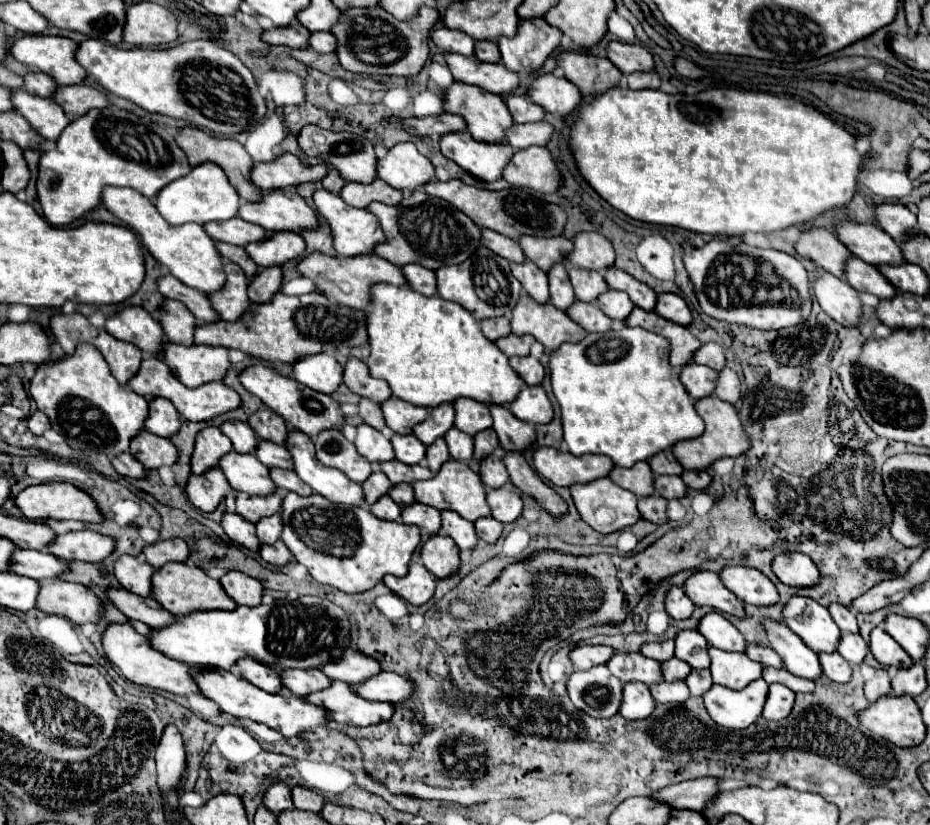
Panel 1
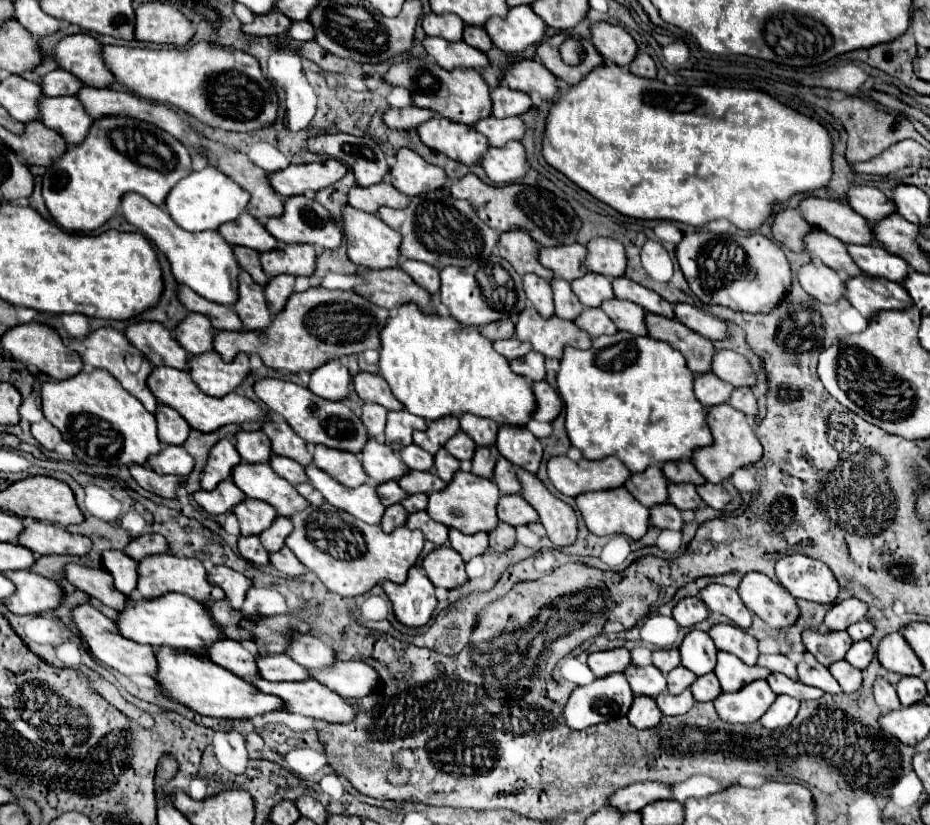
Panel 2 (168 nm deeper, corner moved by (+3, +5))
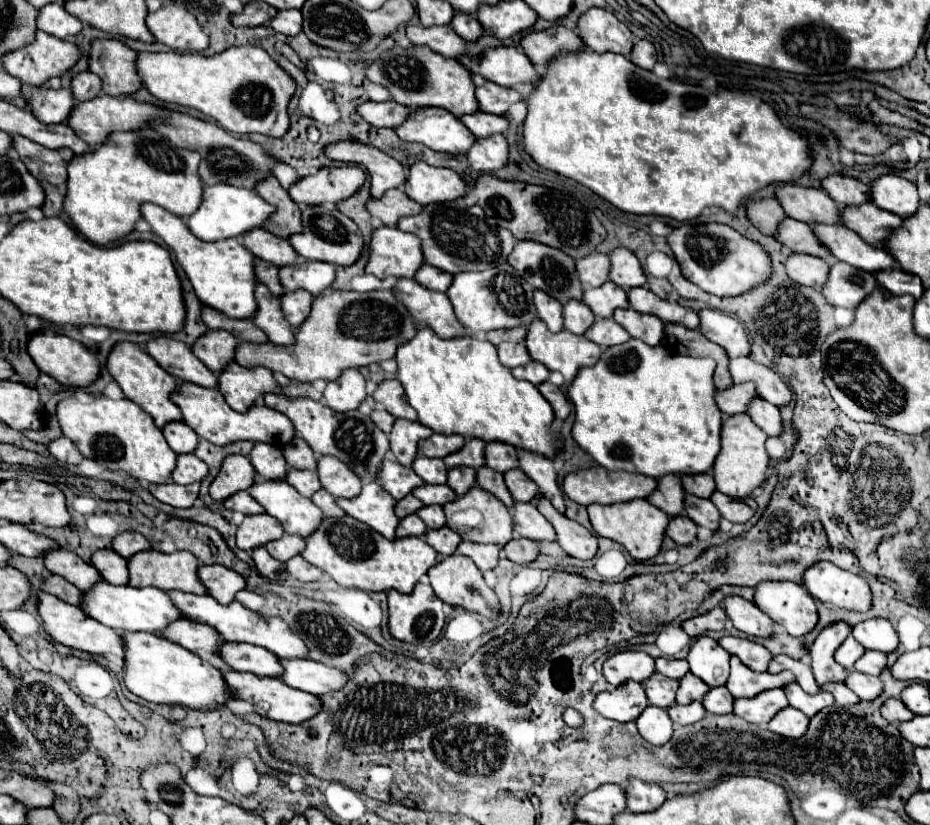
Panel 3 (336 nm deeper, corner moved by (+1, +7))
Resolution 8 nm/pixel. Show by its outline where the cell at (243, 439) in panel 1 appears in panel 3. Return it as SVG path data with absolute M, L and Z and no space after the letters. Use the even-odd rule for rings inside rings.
M254 444L250 452L250 462L260 478L270 478L270 480L286 478L288 464L282 456L282 450L274 448L272 444Z

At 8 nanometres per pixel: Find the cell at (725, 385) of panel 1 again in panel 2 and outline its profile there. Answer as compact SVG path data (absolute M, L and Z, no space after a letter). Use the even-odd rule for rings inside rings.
M746 386L734 388L734 392L728 398L728 404L734 406L736 410L744 412L744 414L750 414L750 416L756 416L758 414L758 408L756 408L756 400L752 396L752 390L746 388Z

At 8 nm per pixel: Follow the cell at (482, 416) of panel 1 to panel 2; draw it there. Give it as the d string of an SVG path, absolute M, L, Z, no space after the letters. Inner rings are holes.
M464 414L464 418L460 418L460 430L466 432L476 446L488 446L496 442L498 426L496 422L488 422L488 418L472 418L472 414Z

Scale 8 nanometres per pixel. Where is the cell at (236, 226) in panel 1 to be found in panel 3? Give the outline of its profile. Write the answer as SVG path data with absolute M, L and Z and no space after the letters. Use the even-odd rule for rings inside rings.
M252 230L242 236L242 244L260 260L266 260L278 268L292 266L298 262L298 254L288 240L270 234L268 230Z

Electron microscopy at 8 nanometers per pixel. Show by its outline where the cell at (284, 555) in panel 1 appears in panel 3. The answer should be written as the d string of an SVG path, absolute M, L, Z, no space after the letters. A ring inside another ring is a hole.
M294 556L292 560L286 562L286 570L292 578L300 580L300 582L316 582L324 576L324 572L316 566L312 566L310 562L306 562L302 556Z

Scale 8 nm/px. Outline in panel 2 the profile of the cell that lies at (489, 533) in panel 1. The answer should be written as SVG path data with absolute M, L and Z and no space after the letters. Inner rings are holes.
M498 522L496 530L492 530L492 534L488 534L488 538L490 538L490 548L496 552L502 552L516 544L514 526L508 526L506 522Z

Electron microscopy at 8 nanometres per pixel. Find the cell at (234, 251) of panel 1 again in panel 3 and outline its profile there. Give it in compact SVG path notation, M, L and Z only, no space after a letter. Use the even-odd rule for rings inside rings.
M256 258L256 278L258 278L262 284L266 284L274 296L280 298L280 296L284 294L284 288L282 288L280 278L278 278L278 268L276 268L274 264Z

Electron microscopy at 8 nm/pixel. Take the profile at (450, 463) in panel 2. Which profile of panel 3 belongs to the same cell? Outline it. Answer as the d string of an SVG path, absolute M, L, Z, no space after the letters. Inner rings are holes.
M454 468L454 470L448 470L448 486L458 496L464 496L474 484L476 484L476 470L472 470L472 468Z

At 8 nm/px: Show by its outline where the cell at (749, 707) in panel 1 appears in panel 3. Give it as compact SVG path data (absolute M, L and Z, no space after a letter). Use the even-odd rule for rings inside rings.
M784 690L762 692L756 698L742 698L734 702L734 714L750 724L768 724L782 708L788 706Z

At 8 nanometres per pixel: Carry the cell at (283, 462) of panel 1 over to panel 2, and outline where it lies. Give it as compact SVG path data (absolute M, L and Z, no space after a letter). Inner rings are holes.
M272 454L272 456L270 456L270 466L272 466L272 470L274 470L278 476L286 478L286 480L288 480L290 484L294 484L294 486L308 480L304 468L302 468L298 462L292 462L292 458L284 458L284 456Z

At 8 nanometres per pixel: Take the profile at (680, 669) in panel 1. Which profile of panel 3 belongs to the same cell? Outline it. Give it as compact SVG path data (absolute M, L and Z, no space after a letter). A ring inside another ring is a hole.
M690 672L680 680L680 688L676 692L676 702L678 704L690 704L694 700L702 700L708 690L710 688Z

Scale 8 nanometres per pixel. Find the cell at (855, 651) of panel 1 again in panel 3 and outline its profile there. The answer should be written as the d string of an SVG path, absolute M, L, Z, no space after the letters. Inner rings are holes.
M870 650L854 664L856 672L870 674L870 676L880 676L880 672L884 668L886 668L886 654L882 654L882 652L870 652Z

